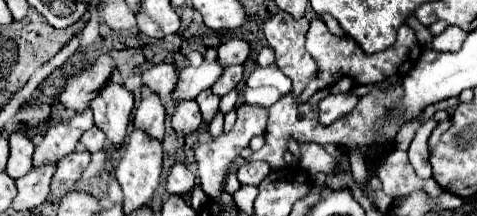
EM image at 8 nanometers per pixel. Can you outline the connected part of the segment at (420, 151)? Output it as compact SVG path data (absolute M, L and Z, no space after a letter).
M434 118L426 120L418 130L416 130L416 136L408 148L408 154L410 154L410 162L416 170L418 176L422 178L430 178L432 176L432 170L430 170L430 162L428 162L428 138L430 138L430 132L434 130L438 122Z

